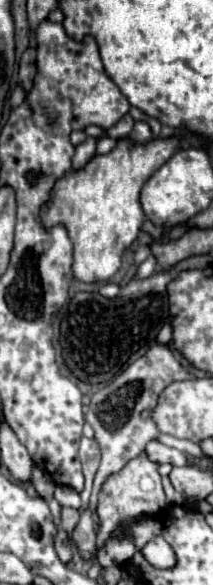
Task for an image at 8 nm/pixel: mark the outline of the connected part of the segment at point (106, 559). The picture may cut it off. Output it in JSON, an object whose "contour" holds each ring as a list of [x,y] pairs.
{"contour":[[[110,537],[106,541],[106,545],[102,549],[98,549],[96,557],[98,557],[98,563],[102,567],[112,567],[112,565],[122,565],[134,553],[136,553],[136,547],[134,547],[134,541],[130,537],[126,537],[126,539]]]}

